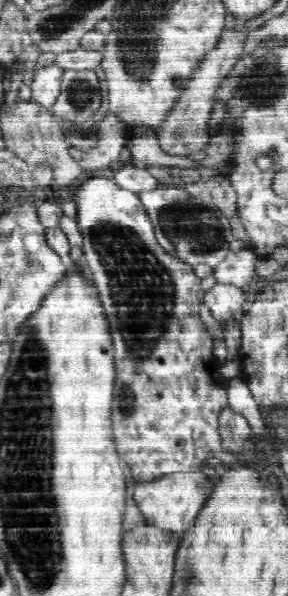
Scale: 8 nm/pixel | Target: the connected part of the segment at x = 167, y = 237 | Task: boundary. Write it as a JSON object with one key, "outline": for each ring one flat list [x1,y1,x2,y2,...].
{"outline":[[156,187,138,194,153,223,158,243,170,255,192,266,209,265,214,269,231,252,231,225,218,206,198,201,197,197,192,197,180,187]]}

